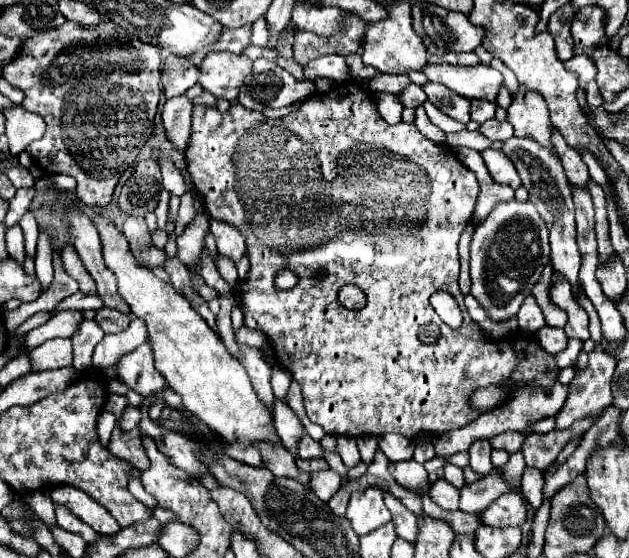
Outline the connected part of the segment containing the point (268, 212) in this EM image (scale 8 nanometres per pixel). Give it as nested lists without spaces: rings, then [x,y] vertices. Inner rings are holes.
[[[346,83],[334,87],[328,93],[316,93],[302,101],[298,111],[282,117],[282,119],[268,119],[258,111],[250,111],[242,107],[240,103],[232,105],[226,113],[220,113],[218,109],[210,109],[204,105],[194,107],[192,111],[192,135],[190,135],[190,145],[186,149],[186,169],[192,177],[194,189],[204,201],[206,211],[214,219],[222,219],[230,225],[234,225],[246,239],[248,247],[248,259],[250,259],[250,271],[244,281],[238,283],[236,295],[240,299],[240,307],[244,313],[244,323],[250,329],[262,331],[274,351],[276,363],[280,363],[286,371],[292,373],[294,381],[302,387],[304,395],[304,407],[312,423],[320,425],[326,433],[334,435],[350,435],[350,437],[362,437],[362,435],[386,435],[386,433],[398,433],[408,439],[418,439],[420,433],[448,433],[454,429],[460,429],[480,417],[482,413],[470,405],[470,395],[478,387],[488,387],[488,385],[506,385],[508,389],[518,387],[542,387],[550,389],[558,381],[558,367],[554,355],[546,353],[534,335],[518,335],[518,337],[508,337],[508,339],[492,339],[488,337],[478,323],[472,327],[472,319],[464,307],[464,295],[458,289],[458,271],[460,271],[460,261],[458,261],[458,239],[472,219],[474,205],[478,199],[478,181],[474,173],[464,167],[454,151],[448,145],[436,145],[430,139],[422,137],[420,131],[408,123],[396,123],[388,125],[376,107],[376,101],[372,101],[370,91],[364,91],[356,83]],[[280,269],[290,269],[296,277],[298,283],[292,289],[276,289],[274,279]],[[344,285],[356,285],[362,287],[362,291],[368,297],[368,303],[362,311],[350,311],[338,303],[338,291]],[[434,291],[448,291],[456,297],[462,313],[464,313],[464,325],[460,329],[448,327],[432,309],[430,305],[430,295]]]

